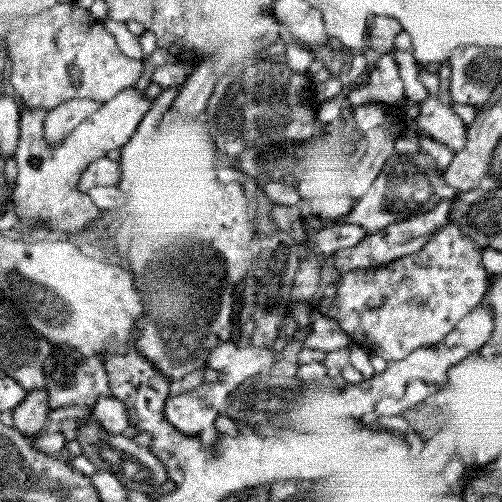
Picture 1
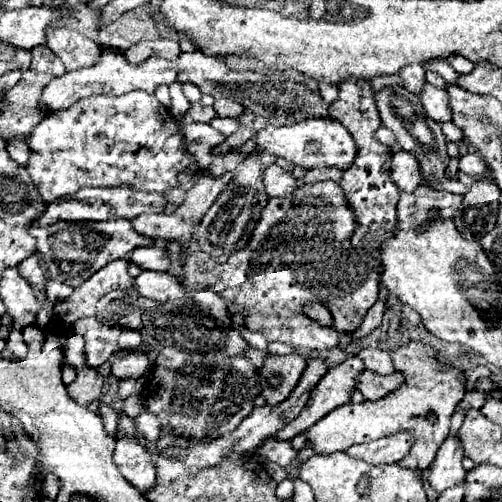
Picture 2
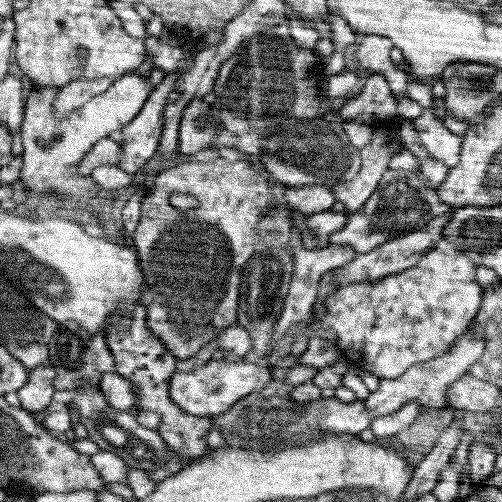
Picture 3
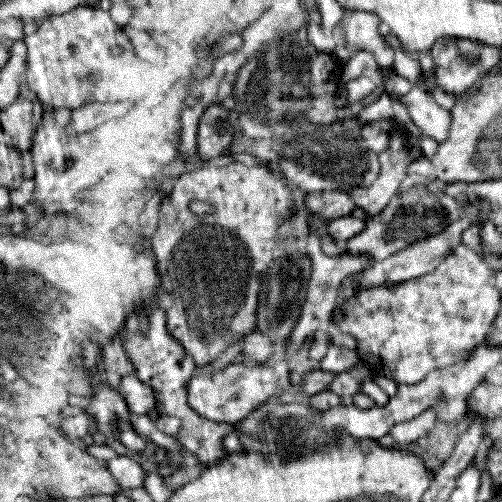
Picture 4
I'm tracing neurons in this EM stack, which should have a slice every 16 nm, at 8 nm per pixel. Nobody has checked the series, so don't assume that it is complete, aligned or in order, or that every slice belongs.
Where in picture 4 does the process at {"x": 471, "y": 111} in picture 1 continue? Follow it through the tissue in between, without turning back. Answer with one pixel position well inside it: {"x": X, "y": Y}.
{"x": 440, "y": 94}

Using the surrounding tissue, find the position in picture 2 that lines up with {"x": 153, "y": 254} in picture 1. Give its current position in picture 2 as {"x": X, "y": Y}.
{"x": 352, "y": 290}

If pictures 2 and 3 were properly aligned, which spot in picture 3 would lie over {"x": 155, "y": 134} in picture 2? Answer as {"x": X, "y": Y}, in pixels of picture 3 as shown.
{"x": 365, "y": 342}

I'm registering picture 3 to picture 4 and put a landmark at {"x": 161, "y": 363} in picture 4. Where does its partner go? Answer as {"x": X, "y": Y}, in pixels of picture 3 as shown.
{"x": 142, "y": 357}

